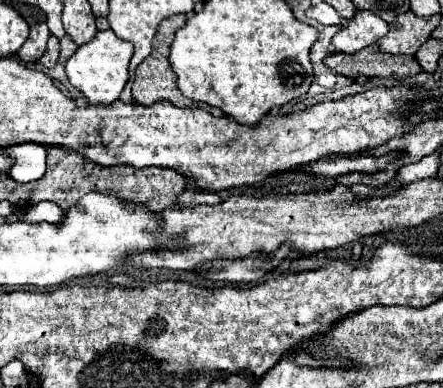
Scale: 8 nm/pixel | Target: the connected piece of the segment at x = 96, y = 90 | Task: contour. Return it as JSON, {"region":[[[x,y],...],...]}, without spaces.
{"region":[[[111,29],[99,31],[89,43],[81,45],[73,53],[73,57],[65,63],[65,73],[67,73],[69,83],[77,87],[89,99],[89,103],[109,105],[115,99],[119,99],[119,93],[123,91],[129,79],[127,67],[129,67],[131,55],[133,55],[133,43],[119,39]]]}

